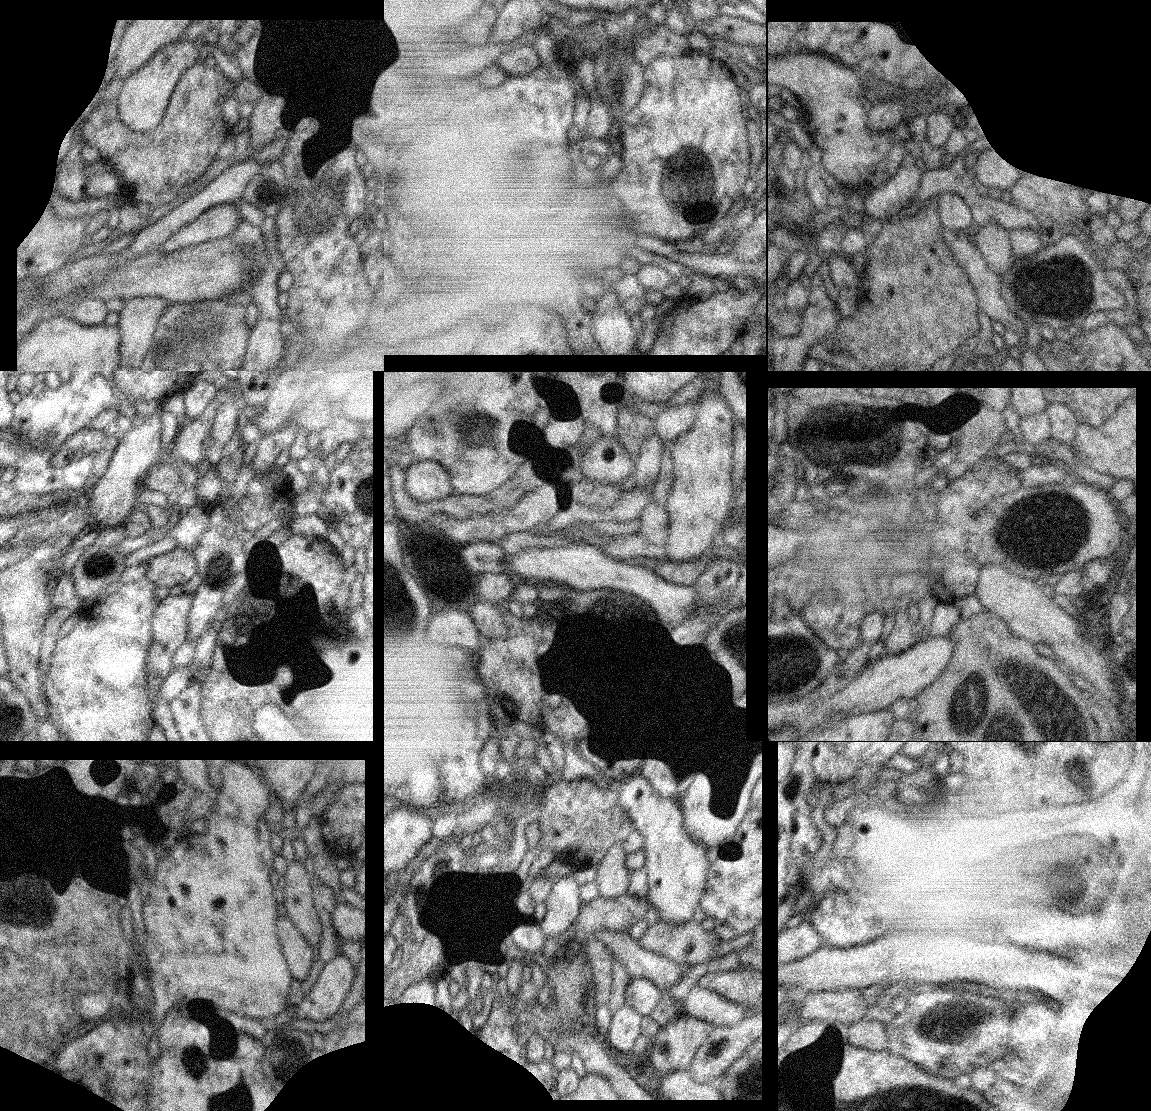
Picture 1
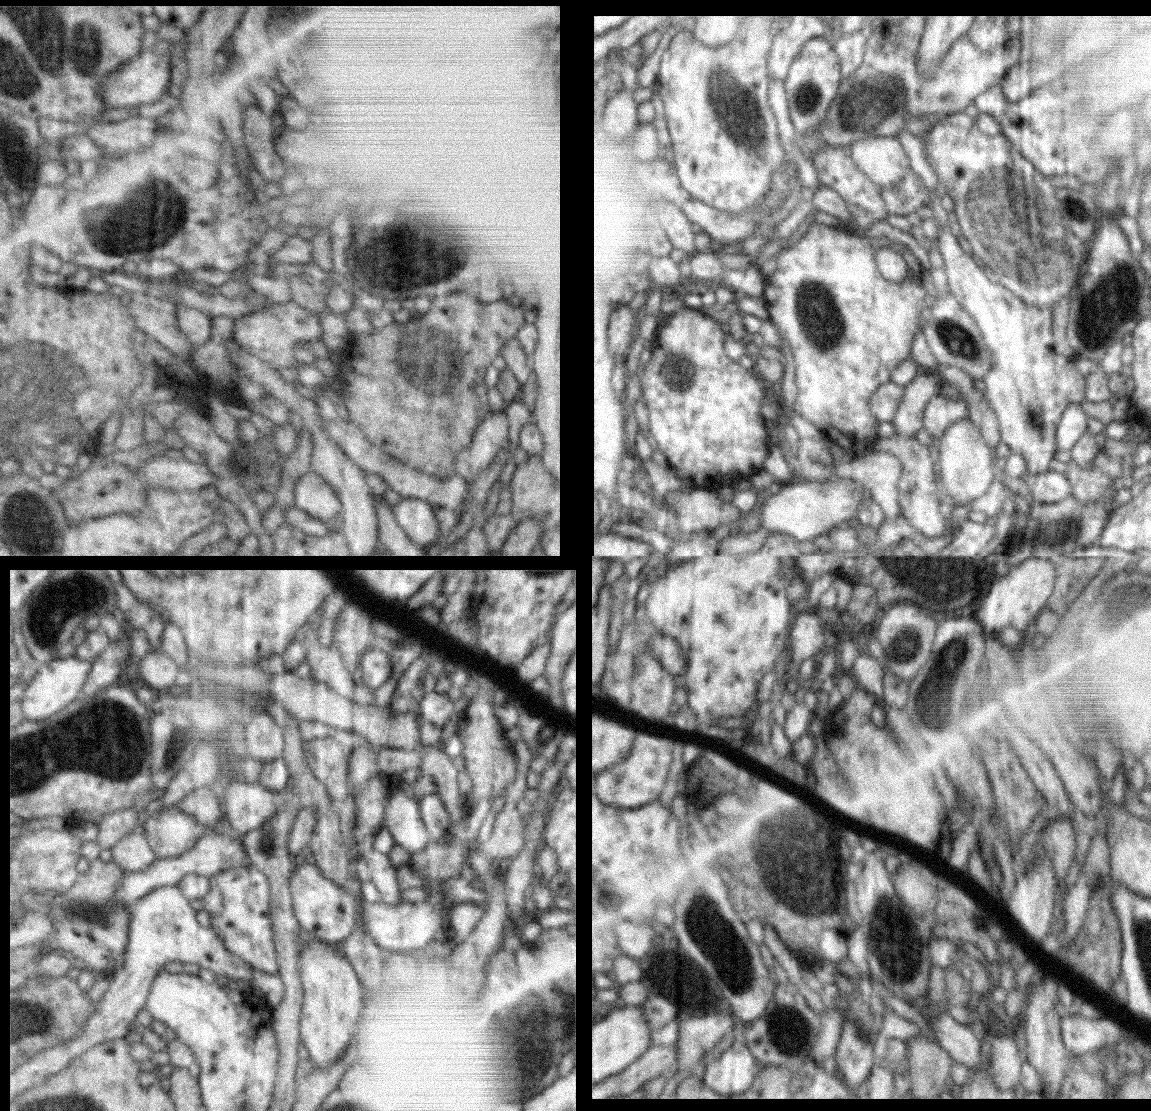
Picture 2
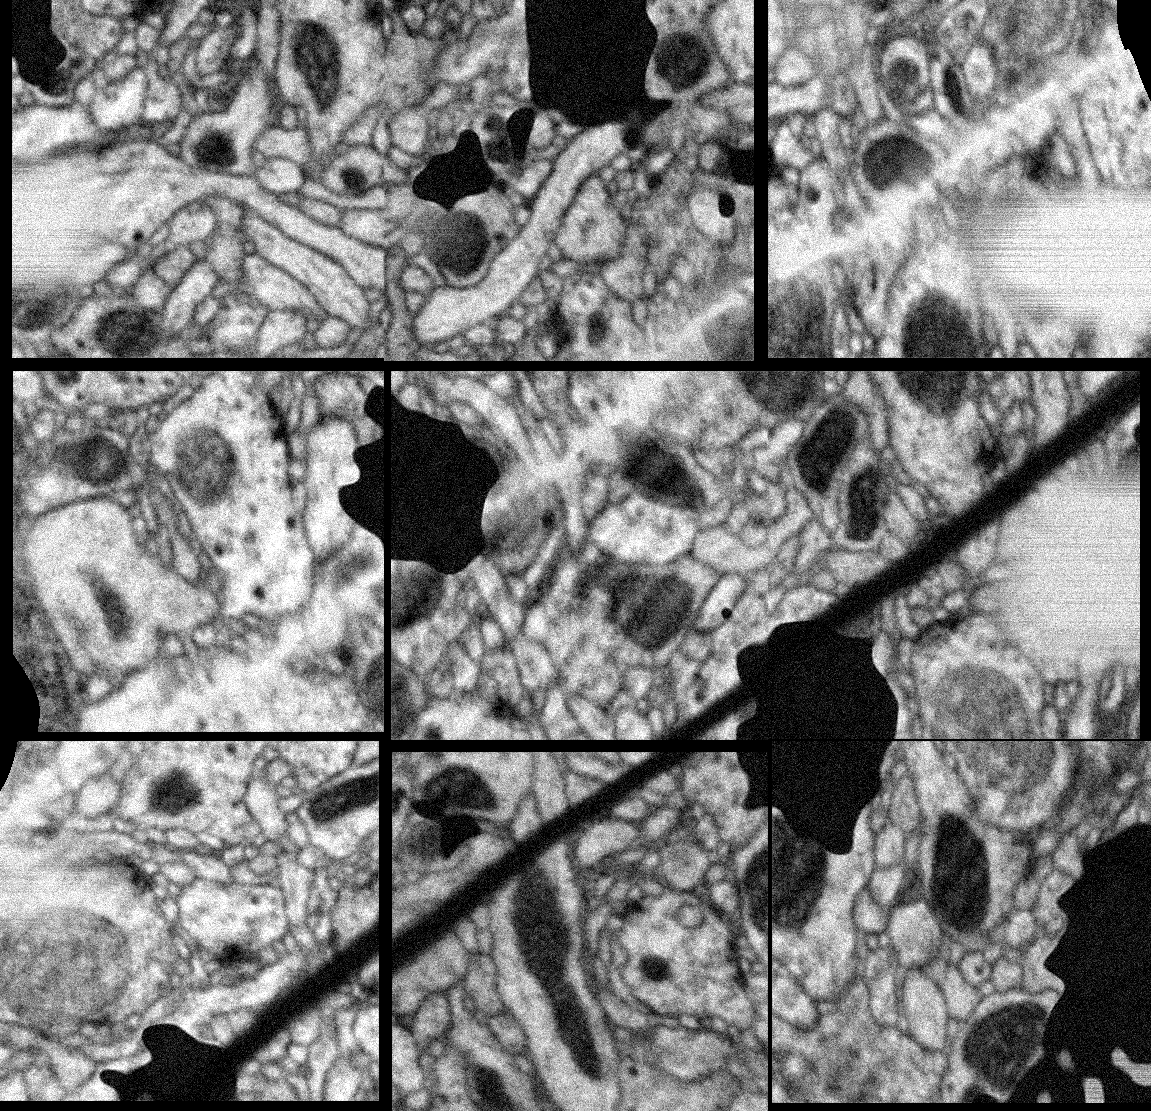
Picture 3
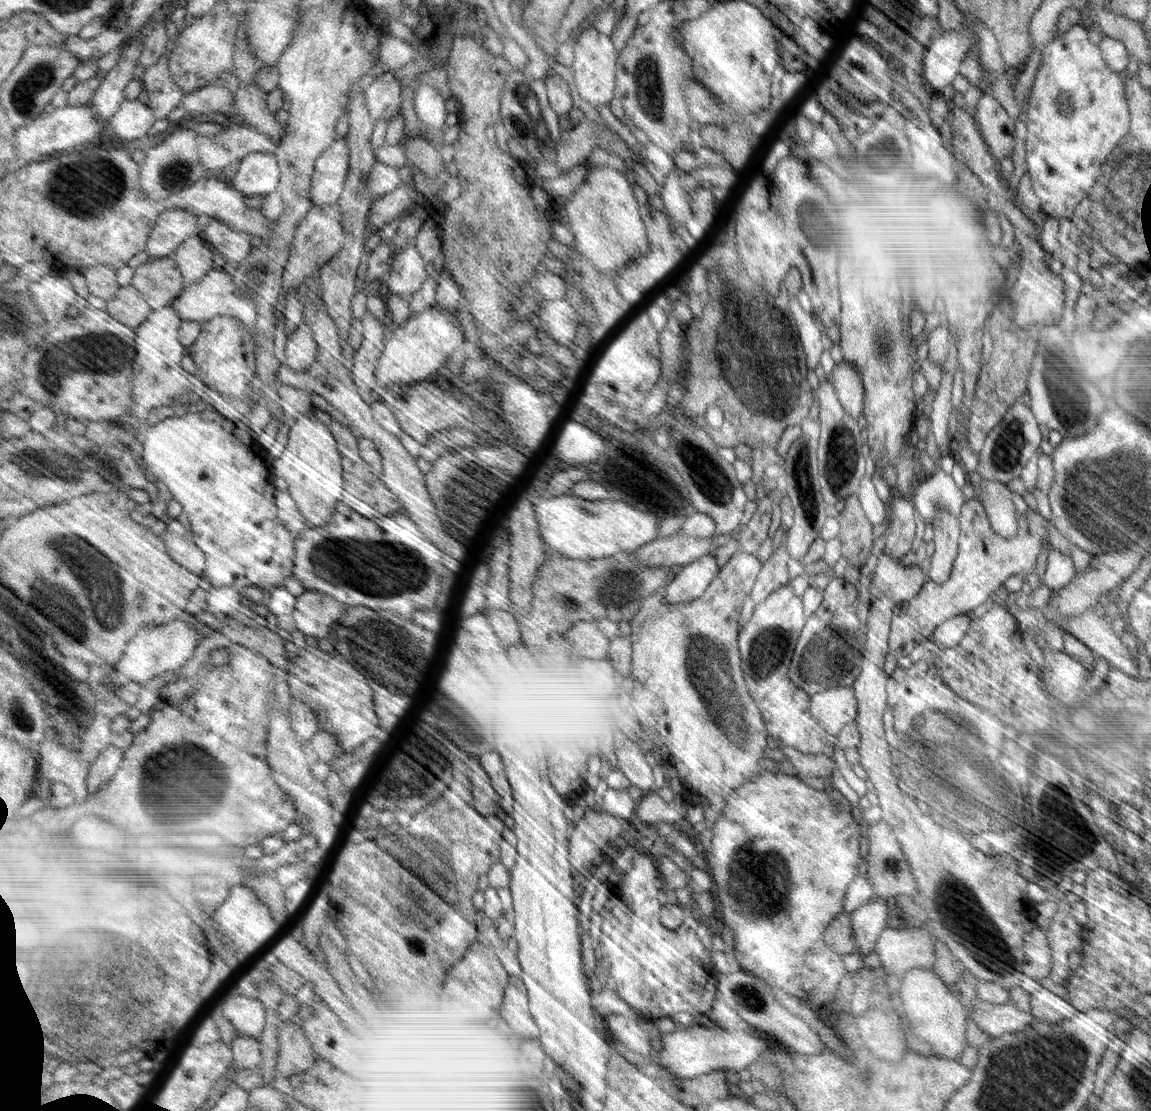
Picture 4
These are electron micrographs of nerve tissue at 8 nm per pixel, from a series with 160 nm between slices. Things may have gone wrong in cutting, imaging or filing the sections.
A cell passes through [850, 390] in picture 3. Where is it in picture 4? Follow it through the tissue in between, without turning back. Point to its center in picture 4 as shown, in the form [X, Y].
[848, 386]

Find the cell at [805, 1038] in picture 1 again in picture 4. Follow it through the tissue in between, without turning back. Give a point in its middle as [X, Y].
[102, 280]

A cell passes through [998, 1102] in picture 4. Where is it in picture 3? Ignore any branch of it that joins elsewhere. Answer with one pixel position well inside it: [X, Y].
[1000, 1070]

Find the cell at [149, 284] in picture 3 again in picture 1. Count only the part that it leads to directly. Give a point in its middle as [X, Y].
[841, 1006]

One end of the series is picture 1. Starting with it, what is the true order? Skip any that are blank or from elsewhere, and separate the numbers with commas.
1, 2, 4, 3

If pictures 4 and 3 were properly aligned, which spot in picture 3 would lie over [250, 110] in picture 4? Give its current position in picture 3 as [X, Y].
[271, 115]

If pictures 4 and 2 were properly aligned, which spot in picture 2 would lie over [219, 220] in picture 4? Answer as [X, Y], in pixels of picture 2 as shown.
[233, 780]

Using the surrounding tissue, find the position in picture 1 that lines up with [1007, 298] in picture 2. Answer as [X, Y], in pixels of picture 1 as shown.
[366, 140]

